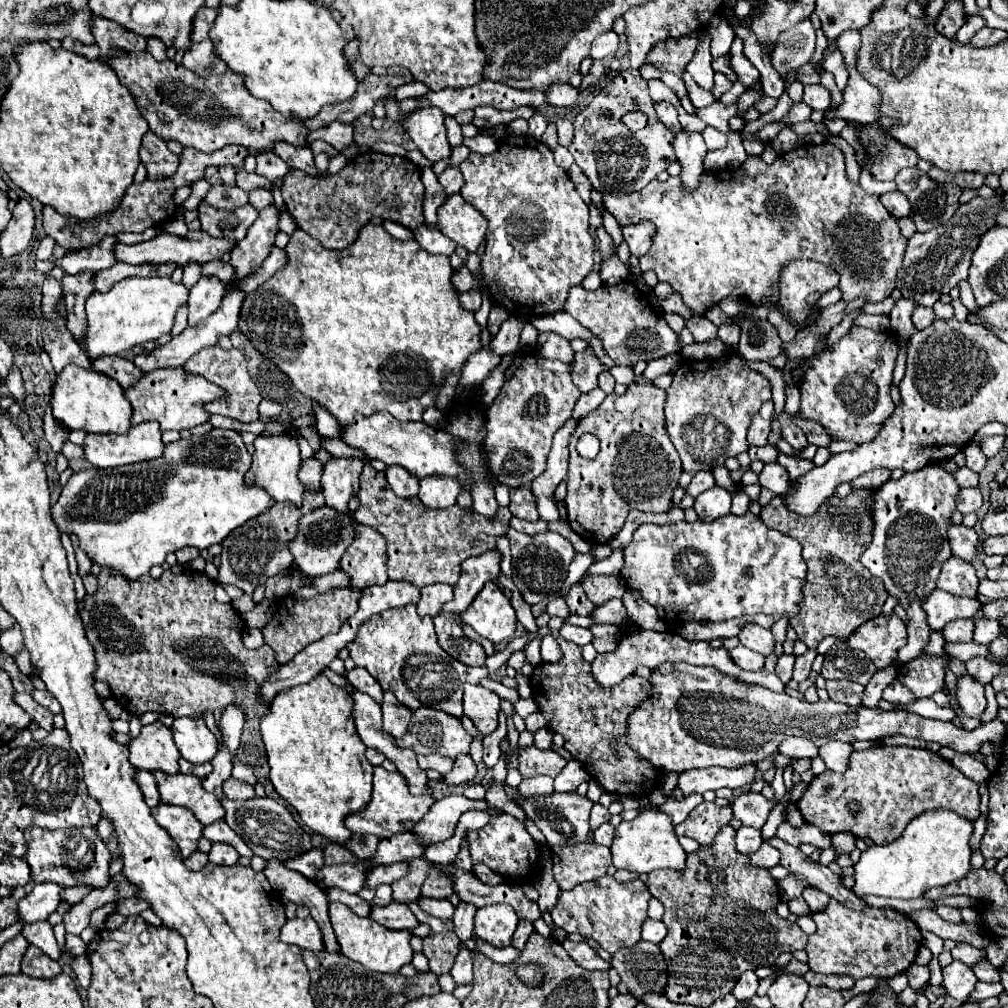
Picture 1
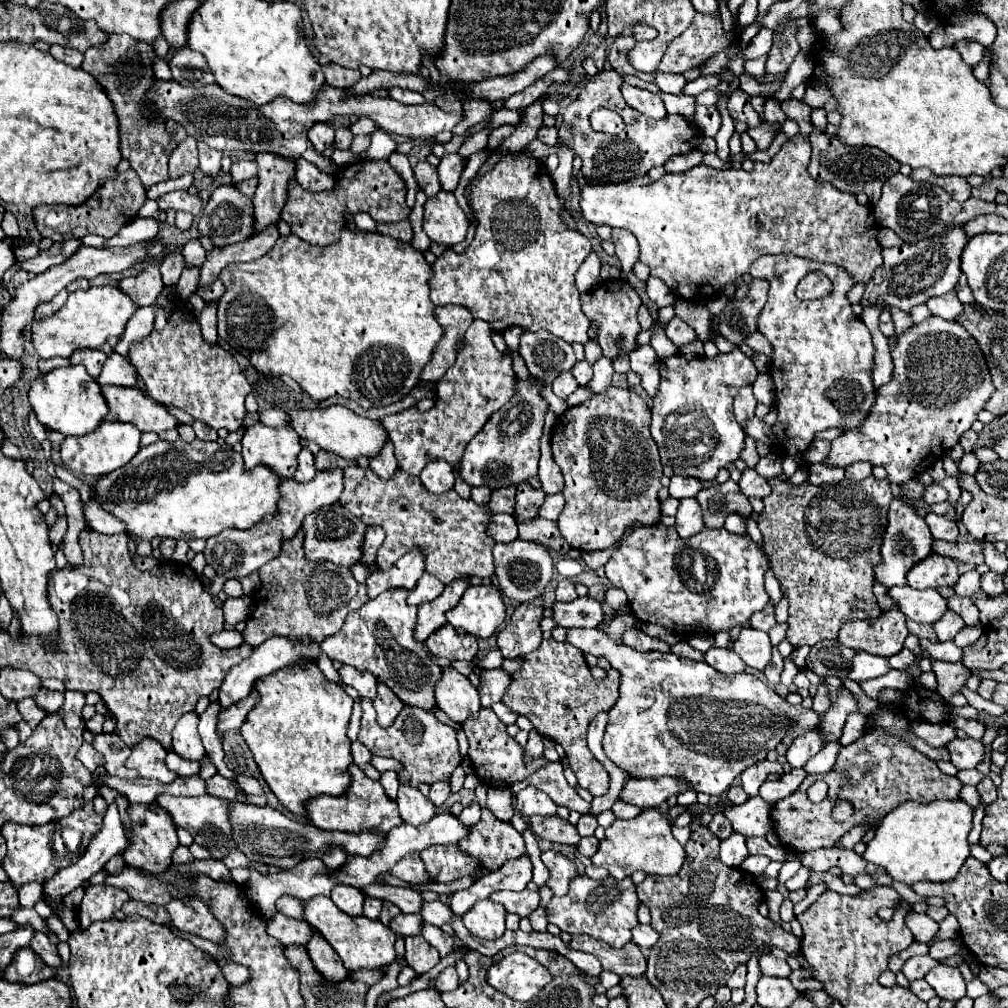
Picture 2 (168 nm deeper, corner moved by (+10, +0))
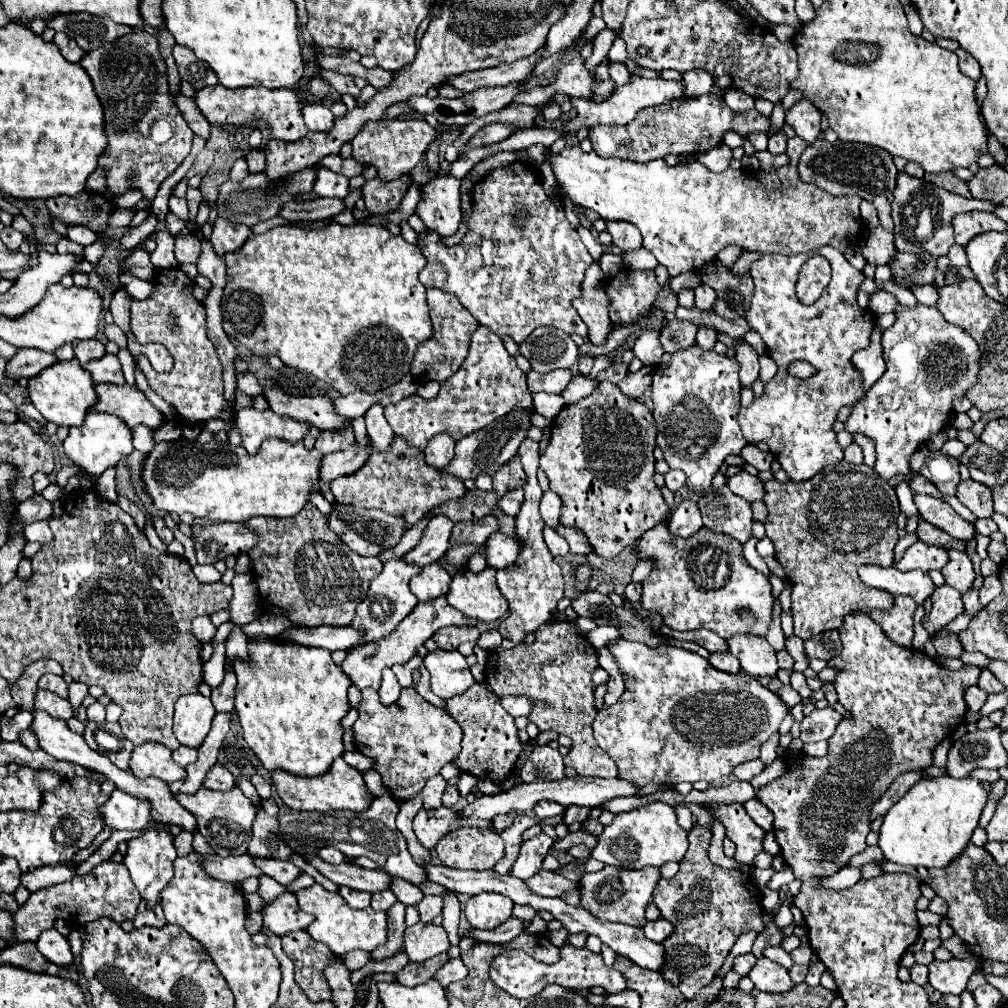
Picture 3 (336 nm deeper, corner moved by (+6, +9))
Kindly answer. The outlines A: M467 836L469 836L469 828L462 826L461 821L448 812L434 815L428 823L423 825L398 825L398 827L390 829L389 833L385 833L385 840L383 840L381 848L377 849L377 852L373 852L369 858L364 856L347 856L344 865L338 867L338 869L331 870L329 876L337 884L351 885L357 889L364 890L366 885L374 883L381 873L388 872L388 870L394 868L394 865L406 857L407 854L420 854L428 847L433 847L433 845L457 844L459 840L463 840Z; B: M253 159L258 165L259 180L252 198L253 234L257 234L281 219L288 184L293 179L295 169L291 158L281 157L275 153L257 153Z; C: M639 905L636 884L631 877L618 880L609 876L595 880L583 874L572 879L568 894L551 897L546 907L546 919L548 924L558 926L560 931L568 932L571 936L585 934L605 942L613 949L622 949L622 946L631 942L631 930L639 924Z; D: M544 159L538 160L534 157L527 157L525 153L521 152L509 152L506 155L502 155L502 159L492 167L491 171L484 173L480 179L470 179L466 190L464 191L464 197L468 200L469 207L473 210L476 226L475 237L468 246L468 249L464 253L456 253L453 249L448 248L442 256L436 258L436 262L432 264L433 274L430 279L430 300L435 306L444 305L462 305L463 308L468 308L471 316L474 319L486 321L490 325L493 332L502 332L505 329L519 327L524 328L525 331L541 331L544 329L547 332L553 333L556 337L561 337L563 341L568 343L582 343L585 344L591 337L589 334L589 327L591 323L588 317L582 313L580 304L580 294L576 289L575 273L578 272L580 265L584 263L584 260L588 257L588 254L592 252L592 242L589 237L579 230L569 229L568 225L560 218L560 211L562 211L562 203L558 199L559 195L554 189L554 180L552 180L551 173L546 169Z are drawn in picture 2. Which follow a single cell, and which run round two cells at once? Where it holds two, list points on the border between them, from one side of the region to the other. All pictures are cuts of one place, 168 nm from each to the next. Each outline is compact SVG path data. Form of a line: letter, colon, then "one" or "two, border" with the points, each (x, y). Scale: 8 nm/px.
A: one
B: one
C: one
D: one

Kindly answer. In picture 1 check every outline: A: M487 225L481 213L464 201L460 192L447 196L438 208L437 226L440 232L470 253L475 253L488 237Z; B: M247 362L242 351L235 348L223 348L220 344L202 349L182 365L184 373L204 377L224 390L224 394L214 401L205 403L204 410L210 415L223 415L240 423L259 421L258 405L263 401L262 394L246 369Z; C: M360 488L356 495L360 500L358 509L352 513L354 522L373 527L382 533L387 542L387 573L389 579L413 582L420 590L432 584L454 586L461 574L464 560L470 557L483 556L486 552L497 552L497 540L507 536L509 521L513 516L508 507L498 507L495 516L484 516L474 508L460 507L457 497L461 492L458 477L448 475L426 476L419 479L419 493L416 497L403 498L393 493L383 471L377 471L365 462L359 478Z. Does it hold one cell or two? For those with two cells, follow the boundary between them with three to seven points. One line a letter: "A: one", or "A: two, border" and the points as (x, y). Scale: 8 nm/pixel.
A: one
B: one
C: two, border (417, 495), (426, 506), (432, 508), (446, 507), (456, 503)

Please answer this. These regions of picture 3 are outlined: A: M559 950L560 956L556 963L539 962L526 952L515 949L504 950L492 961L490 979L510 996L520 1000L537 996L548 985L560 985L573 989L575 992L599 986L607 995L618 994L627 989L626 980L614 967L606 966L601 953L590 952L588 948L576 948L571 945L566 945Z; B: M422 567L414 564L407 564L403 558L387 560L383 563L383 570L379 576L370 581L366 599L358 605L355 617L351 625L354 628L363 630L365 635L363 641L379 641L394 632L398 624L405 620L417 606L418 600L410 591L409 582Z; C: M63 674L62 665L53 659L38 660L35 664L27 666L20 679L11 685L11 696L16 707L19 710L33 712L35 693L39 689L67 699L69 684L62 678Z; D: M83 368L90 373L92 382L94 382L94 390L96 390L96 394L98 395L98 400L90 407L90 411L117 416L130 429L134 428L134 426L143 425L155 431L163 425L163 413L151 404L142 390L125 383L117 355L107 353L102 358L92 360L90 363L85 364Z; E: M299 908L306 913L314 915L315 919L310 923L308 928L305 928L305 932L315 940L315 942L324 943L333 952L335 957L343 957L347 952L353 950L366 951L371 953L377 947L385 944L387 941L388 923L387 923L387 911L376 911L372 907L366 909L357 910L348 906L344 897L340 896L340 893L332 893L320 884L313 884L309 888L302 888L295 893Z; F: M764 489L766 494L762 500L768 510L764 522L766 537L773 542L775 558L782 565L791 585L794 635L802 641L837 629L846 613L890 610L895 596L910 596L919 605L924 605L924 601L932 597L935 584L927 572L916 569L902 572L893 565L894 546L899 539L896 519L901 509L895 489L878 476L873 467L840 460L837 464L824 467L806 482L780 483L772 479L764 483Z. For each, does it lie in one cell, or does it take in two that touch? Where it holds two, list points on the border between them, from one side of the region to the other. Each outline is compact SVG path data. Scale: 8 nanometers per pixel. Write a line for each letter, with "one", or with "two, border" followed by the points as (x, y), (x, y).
A: one
B: one
C: two, border (61, 676), (56, 673), (46, 672), (38, 680), (39, 688)
D: two, border (125, 383), (103, 382), (94, 385)
E: one
F: two, border (892, 565), (863, 563), (857, 569), (857, 575), (867, 585), (888, 591), (894, 596)

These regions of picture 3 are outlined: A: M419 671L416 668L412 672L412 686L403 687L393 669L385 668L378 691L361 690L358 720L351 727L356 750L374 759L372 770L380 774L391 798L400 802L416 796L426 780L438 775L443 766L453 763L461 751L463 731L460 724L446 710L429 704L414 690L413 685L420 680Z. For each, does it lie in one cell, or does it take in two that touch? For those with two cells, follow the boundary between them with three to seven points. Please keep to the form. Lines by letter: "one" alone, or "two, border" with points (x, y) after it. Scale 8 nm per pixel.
A: two, border (403, 687), (395, 701), (388, 704), (380, 700), (378, 691)

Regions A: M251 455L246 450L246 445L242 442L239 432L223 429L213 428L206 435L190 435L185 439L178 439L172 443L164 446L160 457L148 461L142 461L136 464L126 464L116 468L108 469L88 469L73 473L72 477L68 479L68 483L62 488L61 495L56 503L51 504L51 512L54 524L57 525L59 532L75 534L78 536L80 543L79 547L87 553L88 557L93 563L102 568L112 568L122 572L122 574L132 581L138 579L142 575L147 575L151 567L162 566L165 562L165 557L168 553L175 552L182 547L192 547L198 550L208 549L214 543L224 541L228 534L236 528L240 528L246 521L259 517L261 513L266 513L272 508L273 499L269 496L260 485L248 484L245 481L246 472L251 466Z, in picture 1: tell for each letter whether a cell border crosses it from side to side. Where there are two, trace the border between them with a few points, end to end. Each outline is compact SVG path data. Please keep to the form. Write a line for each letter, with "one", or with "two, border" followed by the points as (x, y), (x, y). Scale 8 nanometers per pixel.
A: one

